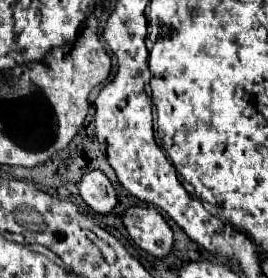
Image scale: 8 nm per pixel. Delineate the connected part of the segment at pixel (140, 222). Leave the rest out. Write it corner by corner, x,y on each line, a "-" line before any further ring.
129,207
123,213
123,225
131,239
155,257
165,257
173,249
173,231
153,207

